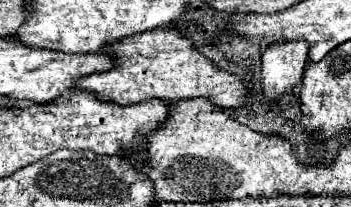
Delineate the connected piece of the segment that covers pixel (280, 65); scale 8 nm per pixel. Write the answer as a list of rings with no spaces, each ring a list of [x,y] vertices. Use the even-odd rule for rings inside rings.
[[[283,40],[269,44],[263,52],[261,84],[269,100],[291,92],[303,78],[309,44],[305,40]]]

